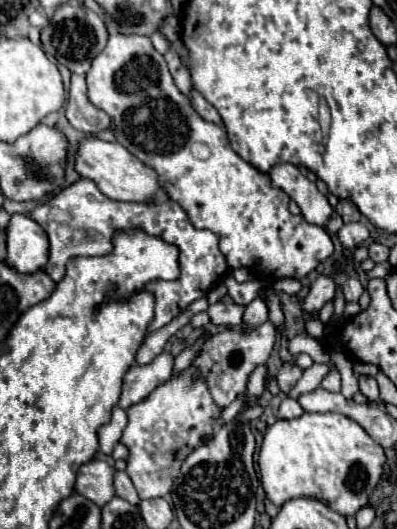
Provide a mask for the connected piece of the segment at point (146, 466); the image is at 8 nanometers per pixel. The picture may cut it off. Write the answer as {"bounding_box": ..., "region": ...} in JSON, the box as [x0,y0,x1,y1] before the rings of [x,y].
{"bounding_box":[120,366,222,500],"region":[[[190,366],[182,370],[180,376],[158,386],[146,402],[138,402],[138,406],[130,406],[126,412],[128,426],[120,438],[120,442],[130,450],[126,472],[132,478],[140,499],[146,500],[166,496],[172,490],[186,454],[202,444],[200,440],[204,434],[214,432],[222,410],[214,406],[204,380],[196,378],[196,370]]]}

